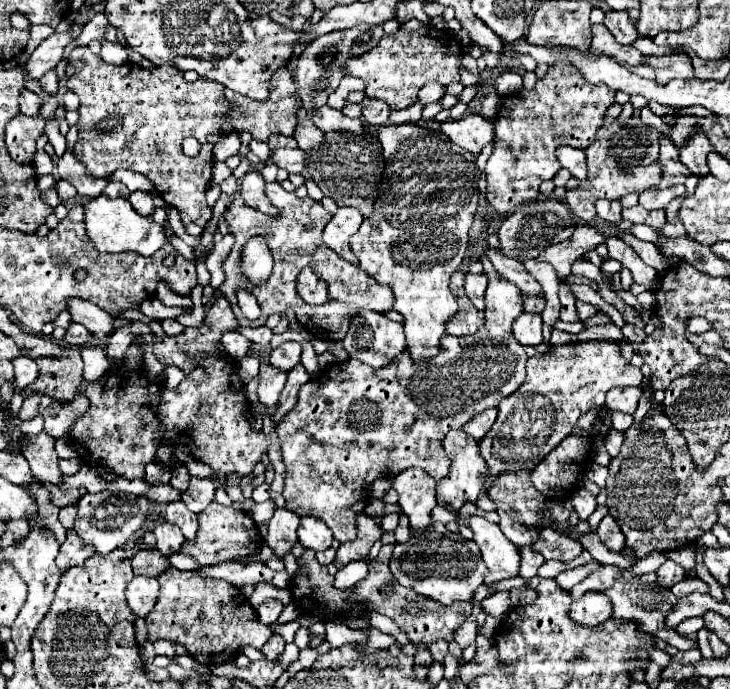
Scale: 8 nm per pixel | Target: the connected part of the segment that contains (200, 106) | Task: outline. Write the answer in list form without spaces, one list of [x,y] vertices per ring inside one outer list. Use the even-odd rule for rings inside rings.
[[[90,57],[86,61],[82,59],[70,59],[70,65],[74,67],[74,75],[68,79],[68,91],[74,91],[80,97],[80,119],[78,119],[78,141],[74,145],[74,155],[78,161],[86,165],[90,173],[96,177],[110,177],[116,169],[130,169],[136,173],[146,175],[156,191],[164,195],[162,199],[180,211],[180,219],[184,225],[196,223],[204,227],[212,219],[212,209],[206,203],[206,189],[212,179],[212,145],[206,141],[208,133],[234,133],[234,131],[250,131],[254,139],[268,141],[272,133],[280,135],[292,135],[296,129],[296,111],[298,111],[298,95],[296,95],[296,81],[292,79],[290,71],[286,67],[278,69],[270,81],[270,99],[268,101],[252,101],[248,97],[240,97],[232,91],[222,91],[222,85],[216,81],[208,81],[204,77],[198,77],[194,83],[188,83],[184,79],[184,73],[178,67],[154,67],[144,69],[136,63],[124,63],[124,65],[108,65],[100,57]],[[184,137],[196,137],[202,143],[202,151],[198,157],[186,157],[182,153],[182,141]]]

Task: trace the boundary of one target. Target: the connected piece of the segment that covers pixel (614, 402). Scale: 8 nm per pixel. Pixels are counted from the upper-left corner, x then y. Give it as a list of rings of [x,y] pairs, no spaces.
[[[616,387],[606,395],[606,407],[610,411],[634,413],[638,407],[638,399],[642,395],[640,387]]]

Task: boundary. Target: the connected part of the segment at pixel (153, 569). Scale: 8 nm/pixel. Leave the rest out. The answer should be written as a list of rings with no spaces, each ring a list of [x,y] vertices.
[[[140,551],[132,559],[132,569],[134,575],[148,575],[148,577],[158,577],[164,569],[168,569],[170,564],[160,551]]]

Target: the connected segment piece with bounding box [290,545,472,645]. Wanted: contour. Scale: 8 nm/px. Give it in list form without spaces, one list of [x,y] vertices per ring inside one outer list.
[[[384,545],[382,555],[370,563],[370,571],[368,575],[358,583],[358,587],[354,587],[354,593],[344,593],[340,589],[336,589],[332,585],[334,577],[326,571],[326,567],[322,567],[316,557],[314,551],[304,551],[302,559],[298,561],[300,565],[300,573],[292,579],[292,599],[296,601],[298,609],[302,615],[314,617],[314,619],[346,619],[350,615],[362,615],[366,613],[366,609],[372,605],[378,613],[390,617],[392,621],[396,621],[410,637],[412,643],[432,643],[436,639],[444,639],[444,641],[452,641],[454,631],[468,619],[470,611],[472,611],[472,603],[454,603],[450,607],[444,607],[436,601],[430,601],[422,595],[416,595],[412,591],[408,591],[406,587],[398,585],[388,569],[388,559],[390,559],[390,551],[392,545]]]

